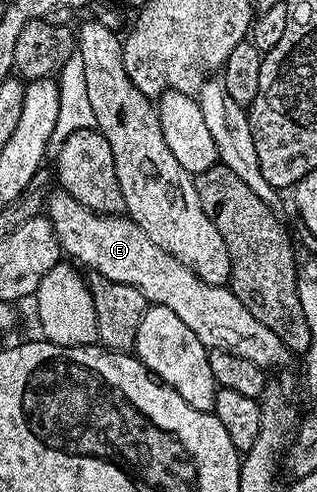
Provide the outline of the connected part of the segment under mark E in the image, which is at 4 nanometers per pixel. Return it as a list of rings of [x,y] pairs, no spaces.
[[[53,190],[48,193],[46,215],[56,231],[56,237],[65,257],[73,256],[68,258],[85,269],[92,268],[88,270],[95,275],[104,276],[114,282],[122,282],[126,286],[134,286],[149,304],[167,306],[169,310],[174,310],[174,314],[178,314],[178,318],[182,318],[182,322],[186,322],[186,326],[190,326],[190,330],[198,334],[198,338],[208,349],[221,348],[230,354],[238,354],[238,358],[246,358],[265,370],[280,368],[290,359],[289,350],[282,342],[282,338],[278,338],[278,334],[274,334],[270,326],[258,322],[258,318],[254,318],[254,314],[250,314],[250,310],[246,310],[242,302],[238,302],[231,287],[202,282],[202,278],[198,278],[189,268],[182,266],[178,258],[154,246],[154,242],[150,242],[150,238],[146,238],[146,234],[142,234],[140,227],[133,220],[129,220],[127,215],[95,212],[82,206],[80,200],[76,200],[69,192],[63,190]]]

